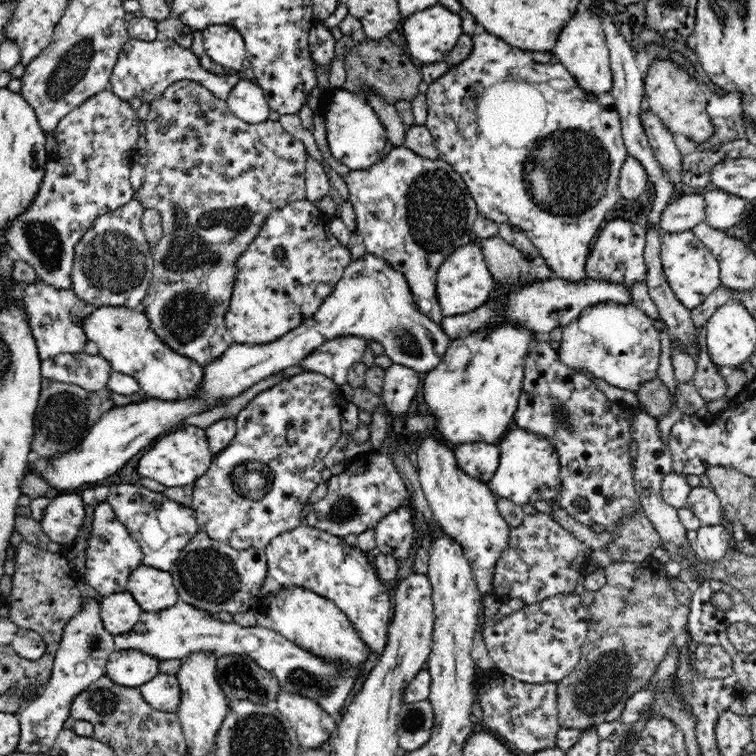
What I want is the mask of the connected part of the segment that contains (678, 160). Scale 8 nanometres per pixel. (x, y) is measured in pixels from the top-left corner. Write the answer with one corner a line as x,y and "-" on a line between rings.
651,110
643,111
641,120
655,159
660,163
660,166
667,173
672,170
681,172
682,154
676,148
672,132
664,126
656,114
651,113

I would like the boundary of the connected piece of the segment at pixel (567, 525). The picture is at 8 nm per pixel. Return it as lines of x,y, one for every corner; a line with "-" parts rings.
556,500
549,501
552,509
552,517
566,531
572,533
576,539
580,540
590,550
605,549
612,541
612,532
605,530
601,533
596,533
590,526
582,524
579,520
572,518
564,508
561,508

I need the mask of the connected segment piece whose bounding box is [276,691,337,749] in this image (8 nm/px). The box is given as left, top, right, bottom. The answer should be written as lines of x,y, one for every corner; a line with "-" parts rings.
282,691
276,701
278,702
278,711
290,721
303,749
327,747
327,742
331,734
334,733
337,728
335,716
326,713
316,701
300,695

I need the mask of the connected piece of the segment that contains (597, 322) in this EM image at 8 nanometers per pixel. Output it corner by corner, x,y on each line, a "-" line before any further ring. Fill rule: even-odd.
608,301
589,306
563,327
559,343
557,351
563,364
584,375
588,371
622,390
635,393
647,380
657,376
660,331
654,327
654,319
636,305

